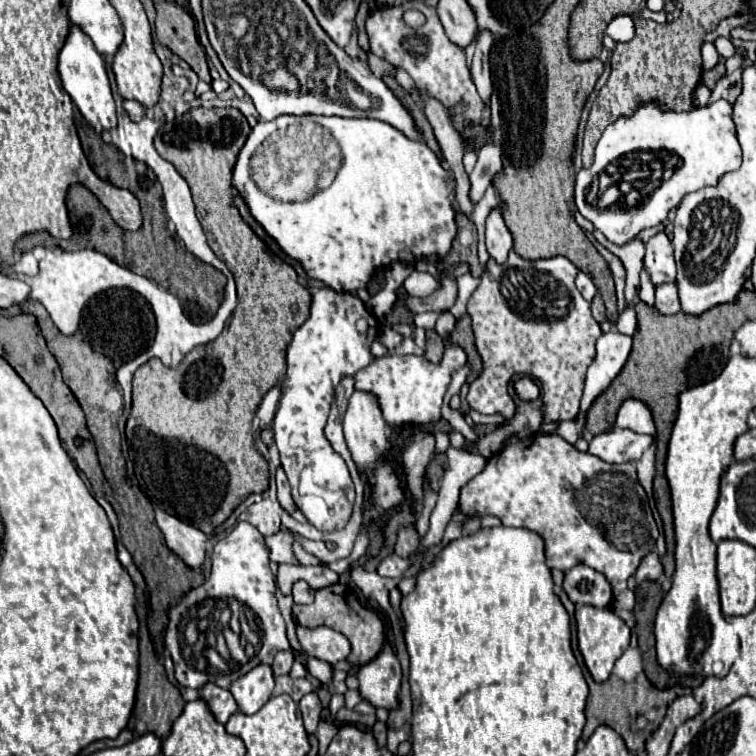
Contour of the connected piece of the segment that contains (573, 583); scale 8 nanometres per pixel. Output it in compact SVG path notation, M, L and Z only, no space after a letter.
M576 565L564 575L564 591L574 605L608 607L612 601L610 583L602 573L588 565Z

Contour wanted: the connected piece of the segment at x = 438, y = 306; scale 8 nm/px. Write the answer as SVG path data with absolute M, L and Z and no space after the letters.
M440 279L442 281L442 287L432 293L430 297L424 297L424 299L408 299L408 309L412 313L422 313L422 311L436 311L436 313L442 313L442 311L448 311L454 301L456 301L456 281L454 279Z

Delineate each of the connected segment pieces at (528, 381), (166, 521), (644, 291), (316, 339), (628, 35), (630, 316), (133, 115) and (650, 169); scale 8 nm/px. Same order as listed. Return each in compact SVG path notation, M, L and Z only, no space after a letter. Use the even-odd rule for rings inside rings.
M518 377L514 381L514 393L520 401L536 401L540 397L540 387L532 377Z
M155 506L155 522L162 531L166 545L192 569L198 569L206 559L208 535L200 529L168 515L160 507Z
M642 269L642 273L640 273L640 293L638 293L638 297L644 303L654 305L654 283L652 283L652 279L650 279L646 269Z
M324 287L312 295L310 317L288 345L288 371L280 383L280 401L272 419L272 431L282 469L292 487L294 503L320 531L342 529L352 515L354 485L344 459L326 439L324 427L328 423L336 385L374 359L370 345L378 339L378 331L376 317L366 309L360 297ZM308 465L316 465L316 489L300 489L300 473L302 467Z
M618 15L608 23L606 33L614 39L614 41L630 41L634 37L634 19L630 15Z
M634 307L624 309L616 321L616 331L622 335L634 335L634 331L636 331L636 313L632 309Z
M124 101L124 109L132 121L140 121L144 117L144 107L138 101Z
M650 99L646 103L642 103L630 117L620 117L616 119L612 125L608 125L596 145L596 157L594 157L594 163L588 167L588 169L580 169L578 175L576 175L576 193L574 193L574 201L576 201L576 207L578 211L582 213L584 219L588 219L598 231L602 231L606 235L608 241L612 241L614 245L626 245L628 241L632 241L642 229L648 229L648 227L654 227L654 225L660 225L662 219L666 219L668 211L678 207L678 203L684 199L684 195L692 193L692 191L698 191L700 187L706 187L706 185L716 185L720 175L728 173L728 171L736 171L742 163L742 151L740 151L740 145L738 145L738 139L736 139L736 131L734 131L734 123L732 123L732 105L724 99L708 105L708 107L698 107L690 113L684 113L684 111L670 111L670 109L662 109L660 101L656 99Z

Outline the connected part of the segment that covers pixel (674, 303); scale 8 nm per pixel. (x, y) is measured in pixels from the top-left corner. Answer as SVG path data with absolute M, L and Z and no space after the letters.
M662 283L656 287L656 309L664 315L674 315L680 311L676 283Z

